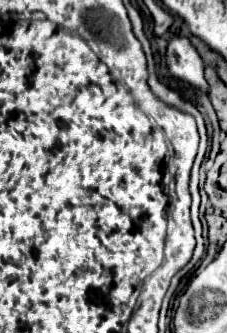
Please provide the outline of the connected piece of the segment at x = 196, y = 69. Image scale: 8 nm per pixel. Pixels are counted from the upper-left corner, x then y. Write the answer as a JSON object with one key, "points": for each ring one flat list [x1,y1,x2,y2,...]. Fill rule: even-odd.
{"points":[[172,38,166,48,166,64,168,72,190,84,192,88,208,94,208,82,204,78,204,64,188,38]]}

